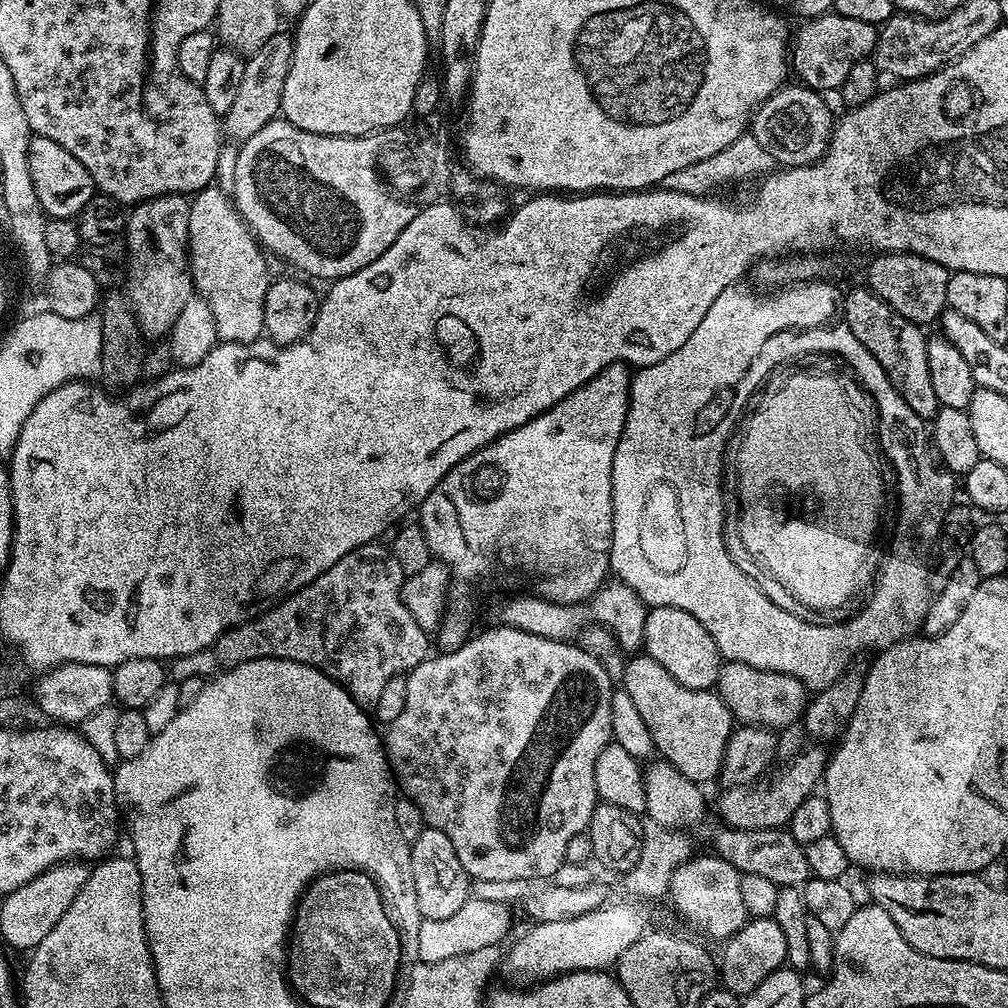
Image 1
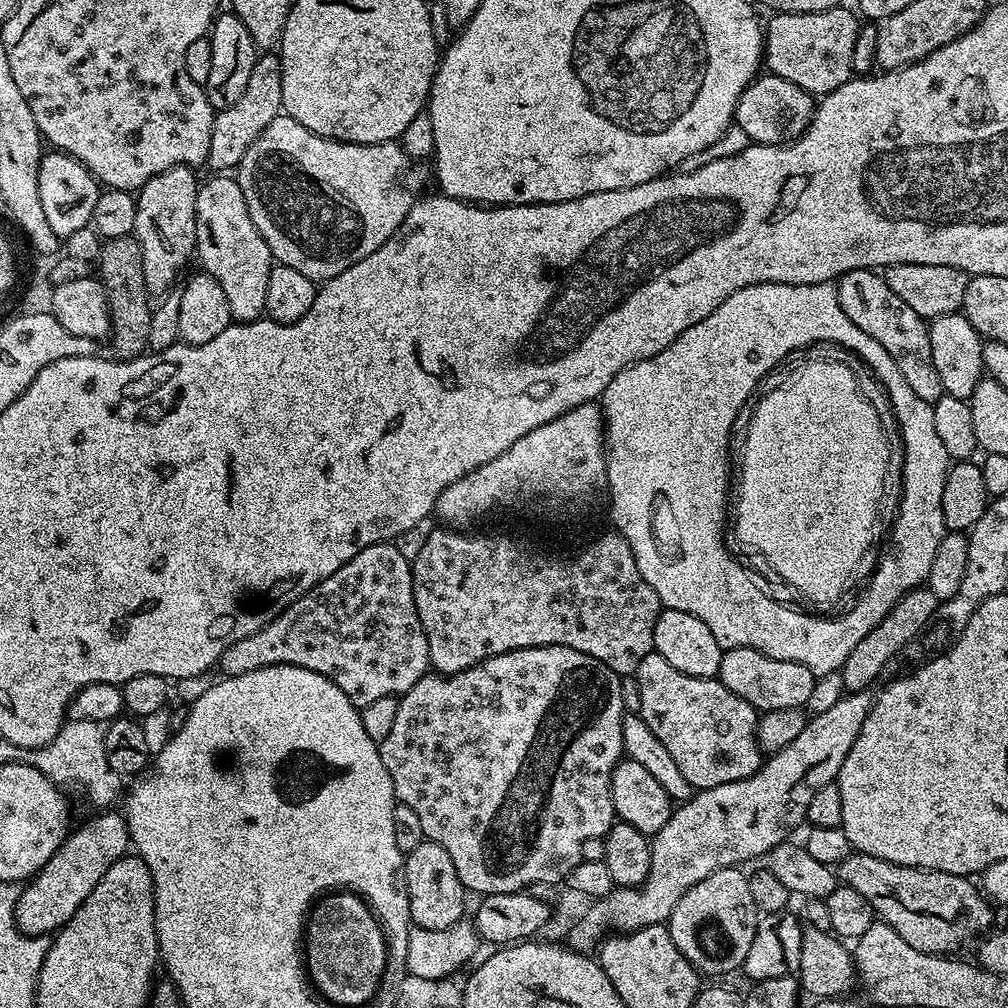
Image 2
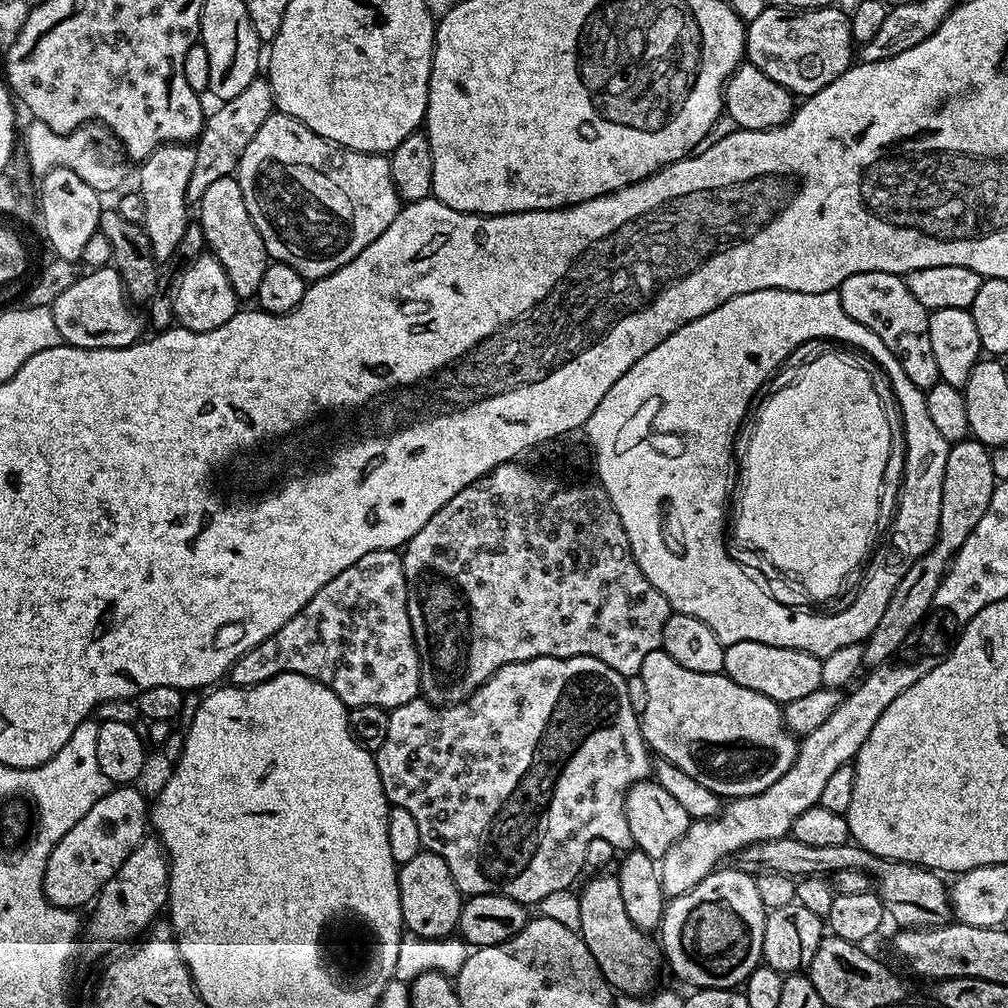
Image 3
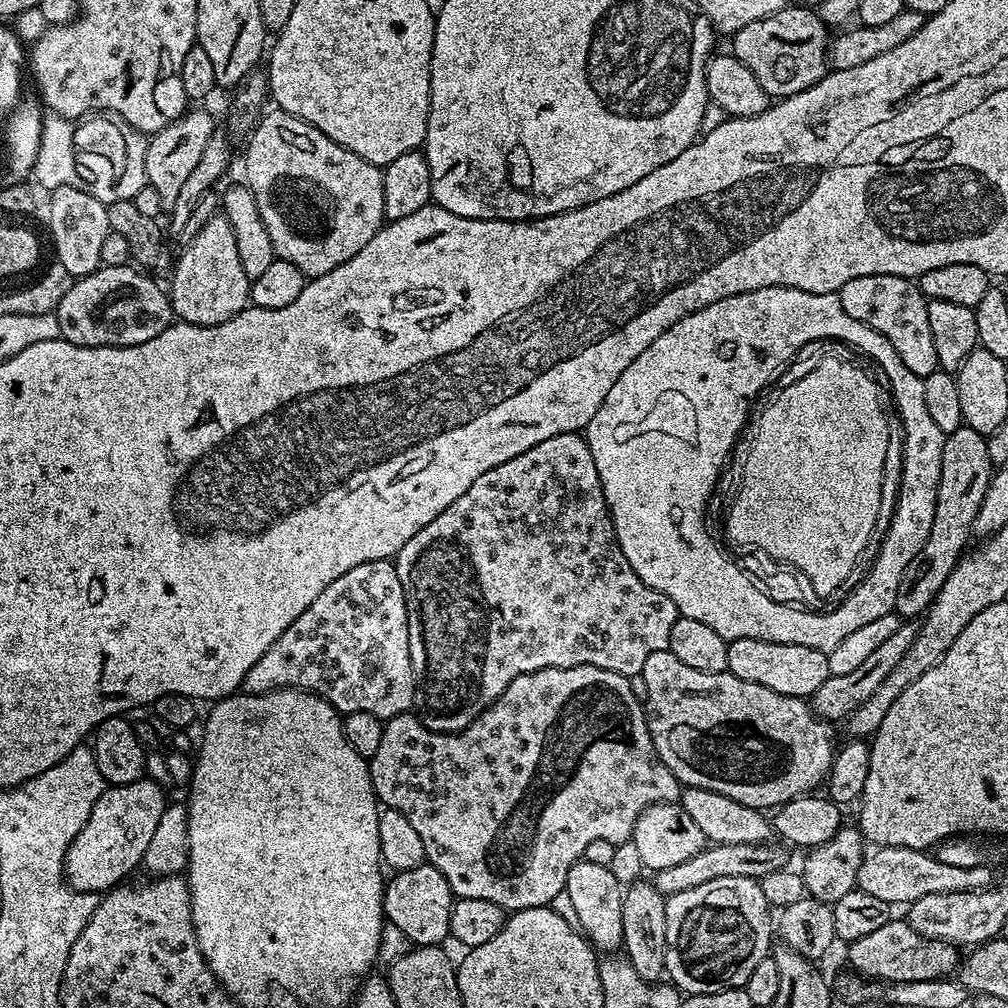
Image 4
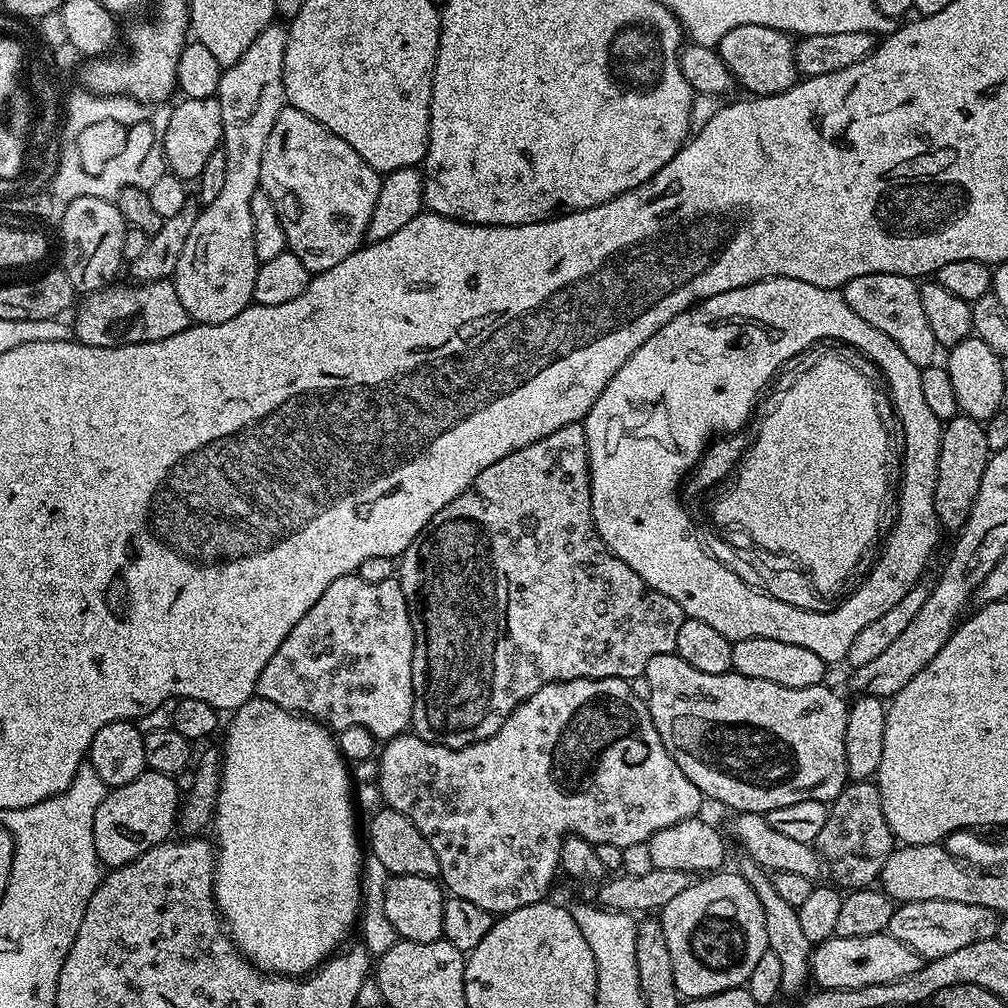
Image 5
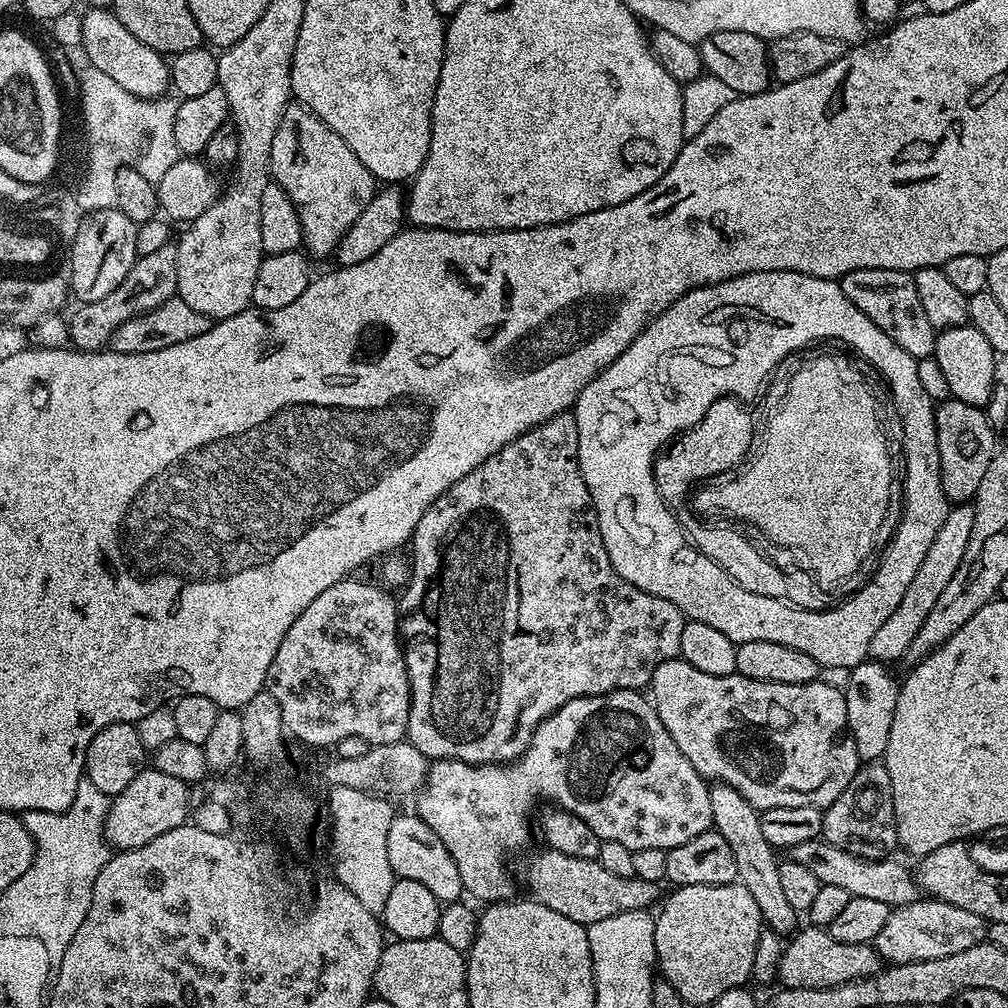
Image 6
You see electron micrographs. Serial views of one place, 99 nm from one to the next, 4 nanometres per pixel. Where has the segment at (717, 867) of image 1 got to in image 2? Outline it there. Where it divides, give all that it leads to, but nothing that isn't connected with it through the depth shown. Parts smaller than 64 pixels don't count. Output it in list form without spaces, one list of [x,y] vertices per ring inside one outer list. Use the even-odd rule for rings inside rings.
[[[739,867],[723,868],[702,878],[702,882],[690,886],[690,890],[682,894],[678,906],[674,906],[672,916],[666,922],[668,932],[674,938],[674,946],[678,946],[678,950],[682,950],[682,954],[696,967],[696,971],[705,977],[724,976],[727,972],[739,973],[746,962],[746,954],[750,954],[758,913],[754,898],[750,898],[748,876],[740,872],[743,871]]]

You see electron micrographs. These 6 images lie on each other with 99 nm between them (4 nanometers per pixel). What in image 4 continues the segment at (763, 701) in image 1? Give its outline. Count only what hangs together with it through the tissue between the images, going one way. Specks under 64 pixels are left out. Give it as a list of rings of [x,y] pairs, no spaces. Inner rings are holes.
[[[738,638],[728,645],[728,671],[742,678],[742,682],[758,682],[758,686],[766,686],[766,690],[774,690],[774,694],[810,698],[829,676],[828,653],[810,646]]]

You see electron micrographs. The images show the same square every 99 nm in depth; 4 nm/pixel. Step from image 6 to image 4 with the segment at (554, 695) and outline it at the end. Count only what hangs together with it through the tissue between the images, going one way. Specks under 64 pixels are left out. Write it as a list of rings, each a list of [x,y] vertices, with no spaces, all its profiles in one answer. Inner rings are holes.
[[[580,432],[554,434],[554,438],[546,438],[546,442],[538,442],[538,446],[530,446],[518,458],[510,458],[510,462],[502,462],[502,466],[494,466],[494,470],[486,470],[462,494],[462,498],[454,498],[434,522],[430,522],[402,550],[397,552],[394,563],[398,570],[398,578],[404,581],[404,597],[406,598],[406,614],[408,615],[408,633],[410,634],[410,662],[416,679],[416,699],[420,721],[435,732],[461,732],[474,718],[478,718],[491,704],[510,686],[515,676],[537,672],[543,668],[569,668],[570,666],[598,666],[602,670],[610,670],[619,676],[636,678],[640,676],[642,666],[646,666],[646,658],[655,652],[666,652],[670,646],[670,629],[678,618],[674,602],[666,598],[666,594],[658,594],[638,574],[634,574],[634,566],[626,562],[626,554],[616,545],[616,531],[612,525],[612,517],[608,515],[608,503],[598,478],[598,470],[594,466],[594,454],[590,454],[587,439]]]

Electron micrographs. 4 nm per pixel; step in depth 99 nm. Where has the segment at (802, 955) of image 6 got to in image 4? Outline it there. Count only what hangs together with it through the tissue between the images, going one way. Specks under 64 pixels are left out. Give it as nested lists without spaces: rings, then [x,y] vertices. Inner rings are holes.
[[[893,918],[886,922],[886,926],[881,926],[878,930],[866,934],[863,938],[851,941],[847,945],[848,964],[853,973],[867,978],[873,982],[887,982],[890,984],[901,984],[902,982],[926,982],[930,978],[939,980],[951,977],[959,969],[962,959],[962,952],[959,947],[945,940],[935,940],[926,938],[918,934],[918,930],[911,928],[904,918]]]

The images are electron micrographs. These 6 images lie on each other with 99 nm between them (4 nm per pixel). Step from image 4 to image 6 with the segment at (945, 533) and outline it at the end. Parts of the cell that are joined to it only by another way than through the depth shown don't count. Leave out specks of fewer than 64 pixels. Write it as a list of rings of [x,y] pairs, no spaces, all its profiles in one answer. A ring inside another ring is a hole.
[[[951,398],[936,404],[936,429],[942,490],[946,498],[953,505],[975,501],[978,486],[982,486],[982,477],[986,475],[986,466],[990,466],[992,457],[998,451],[997,429],[988,420],[985,409]]]

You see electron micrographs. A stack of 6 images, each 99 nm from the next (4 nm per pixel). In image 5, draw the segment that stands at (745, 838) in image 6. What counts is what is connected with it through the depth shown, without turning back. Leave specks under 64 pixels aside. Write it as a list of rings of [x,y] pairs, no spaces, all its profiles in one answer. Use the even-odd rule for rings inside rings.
[[[745,859],[745,864],[738,868],[740,875],[746,878],[750,890],[758,894],[758,902],[762,902],[762,910],[766,918],[766,938],[768,939],[768,951],[778,954],[782,961],[782,986],[781,993],[805,991],[804,983],[809,983],[812,974],[812,949],[813,944],[806,938],[802,931],[802,922],[798,922],[798,909],[790,906],[779,897],[778,890],[774,890],[774,882],[771,875],[759,866],[752,859]]]

